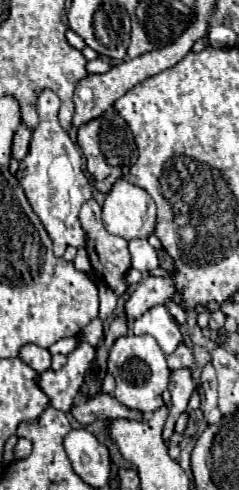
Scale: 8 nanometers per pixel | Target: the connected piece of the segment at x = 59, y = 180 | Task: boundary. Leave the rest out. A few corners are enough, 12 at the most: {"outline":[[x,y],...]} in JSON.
{"outline":[[54,91],[16,177],[54,255],[86,245],[92,197],[80,147],[58,123]]}

